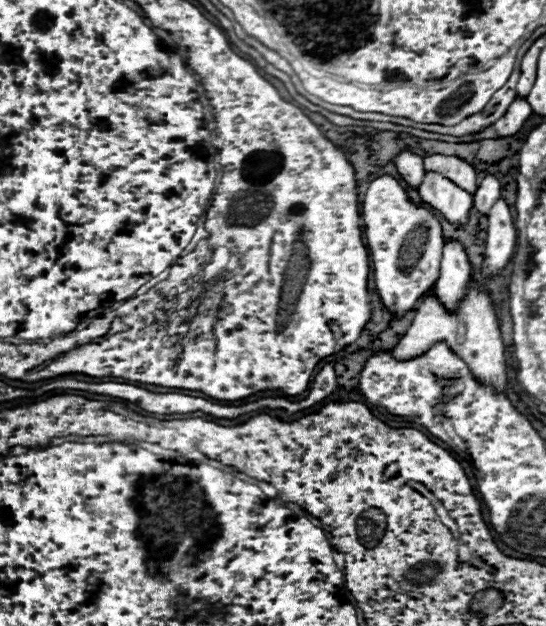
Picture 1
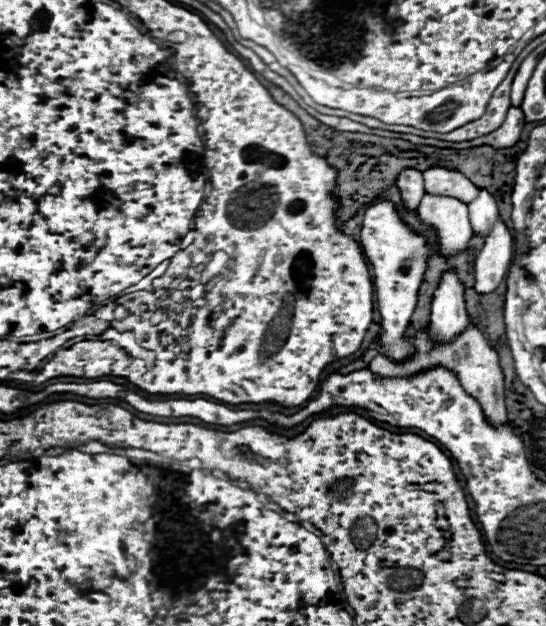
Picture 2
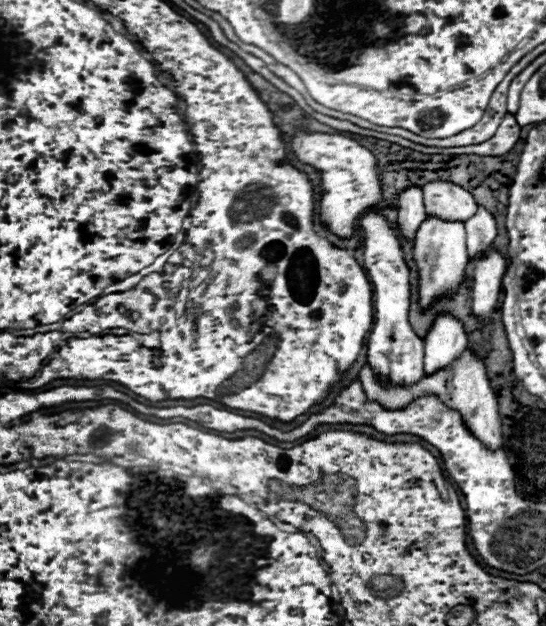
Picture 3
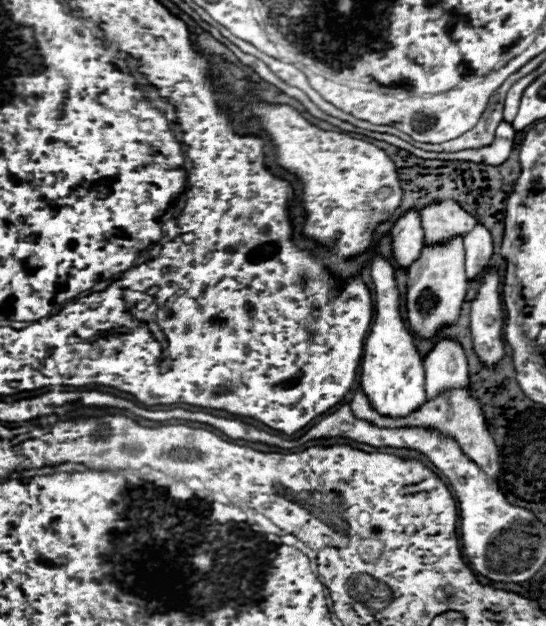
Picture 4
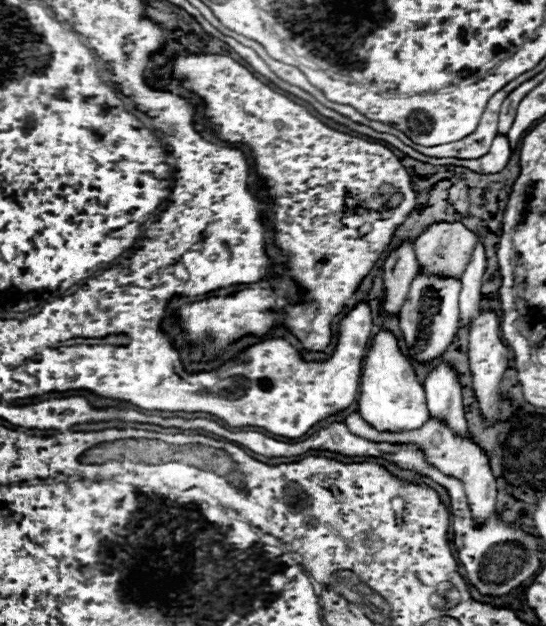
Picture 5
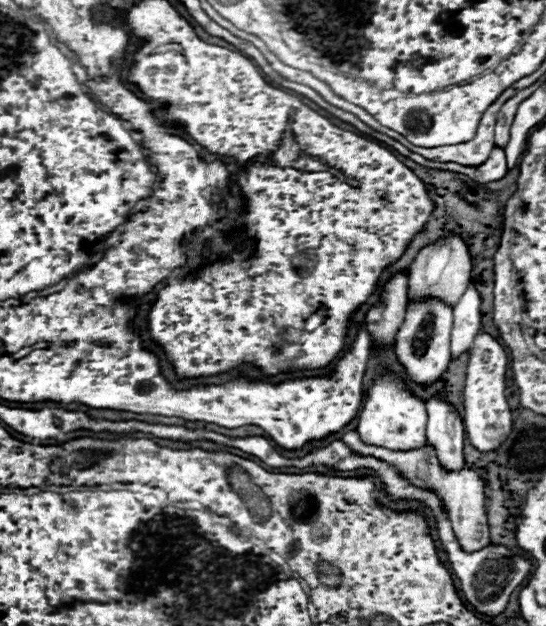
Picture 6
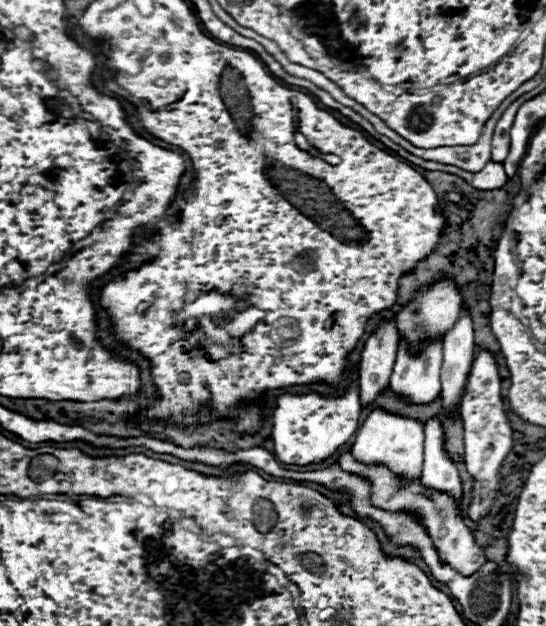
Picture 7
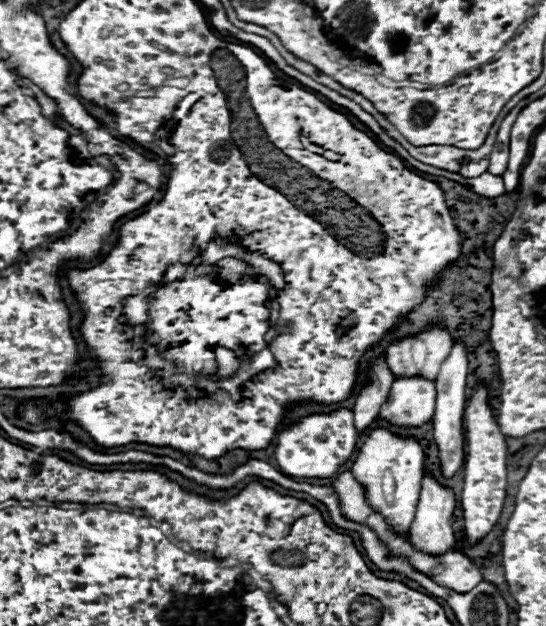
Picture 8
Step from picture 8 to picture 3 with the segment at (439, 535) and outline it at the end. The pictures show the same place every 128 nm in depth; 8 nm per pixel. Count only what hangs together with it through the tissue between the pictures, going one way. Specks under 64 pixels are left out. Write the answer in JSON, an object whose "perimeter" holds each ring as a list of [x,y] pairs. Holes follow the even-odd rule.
{"perimeter":[[[440,312],[424,338],[424,372],[430,376],[448,368],[468,348],[462,324],[450,314]]]}

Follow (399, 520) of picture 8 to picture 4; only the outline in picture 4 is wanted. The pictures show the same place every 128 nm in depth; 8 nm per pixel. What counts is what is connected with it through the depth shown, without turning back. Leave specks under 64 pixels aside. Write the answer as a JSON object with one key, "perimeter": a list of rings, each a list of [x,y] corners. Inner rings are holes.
{"perimeter":[[[376,256],[372,260],[372,280],[376,286],[376,318],[370,330],[370,336],[364,344],[364,356],[362,356],[362,372],[360,372],[360,386],[366,394],[370,406],[390,418],[404,418],[412,412],[416,412],[424,400],[424,368],[422,358],[414,346],[412,334],[404,326],[404,320],[400,318],[400,306],[398,306],[398,288],[394,278],[394,268],[388,260]]]}

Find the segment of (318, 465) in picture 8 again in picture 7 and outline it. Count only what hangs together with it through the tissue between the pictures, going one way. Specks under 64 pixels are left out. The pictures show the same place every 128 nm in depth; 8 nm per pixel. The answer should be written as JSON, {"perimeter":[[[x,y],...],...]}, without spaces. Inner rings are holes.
{"perimeter":[[[354,370],[352,384],[340,396],[338,394],[330,394],[330,396],[284,394],[284,396],[274,398],[272,406],[274,406],[272,440],[276,442],[278,460],[284,464],[294,464],[294,466],[324,462],[342,444],[346,444],[358,430],[358,418],[360,418],[358,370]]]}

